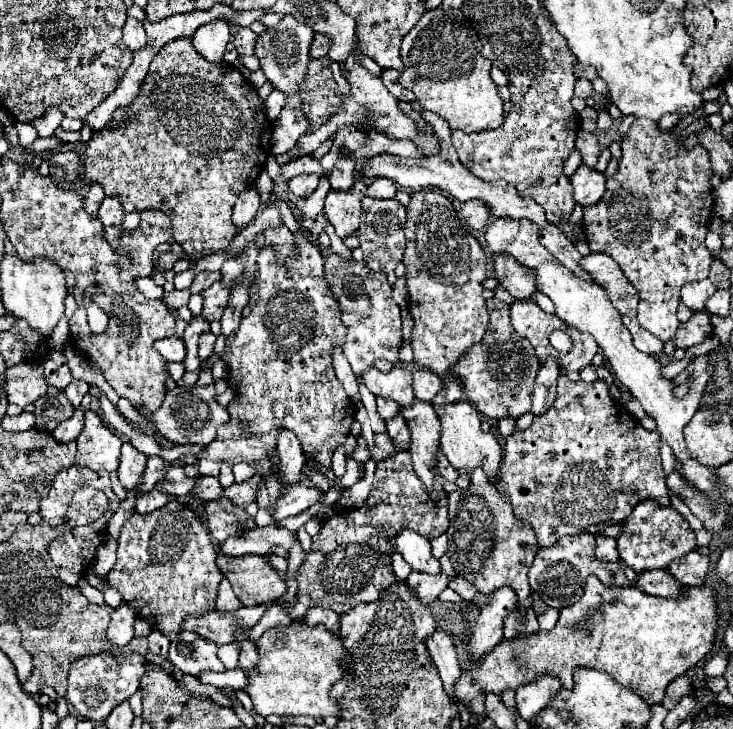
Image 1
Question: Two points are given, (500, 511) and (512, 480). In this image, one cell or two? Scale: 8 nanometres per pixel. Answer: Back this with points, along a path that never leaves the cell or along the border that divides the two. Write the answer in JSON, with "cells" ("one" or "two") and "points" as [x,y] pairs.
{"cells":"two","points":[[492,481],[494,488],[512,506],[514,514],[521,519],[528,520],[532,524],[539,547]]}

